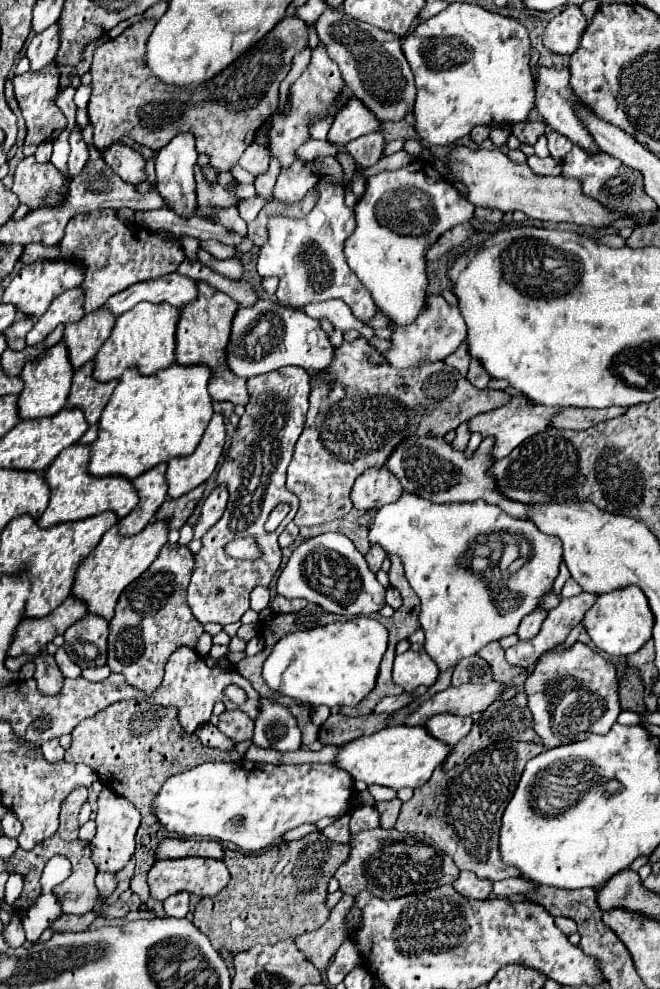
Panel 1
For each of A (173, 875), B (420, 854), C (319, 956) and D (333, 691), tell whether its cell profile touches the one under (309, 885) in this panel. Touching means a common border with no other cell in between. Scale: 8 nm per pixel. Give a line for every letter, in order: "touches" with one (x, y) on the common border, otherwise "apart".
A: touches (227, 882)
B: touches (345, 860)
C: touches (315, 928)
D: apart

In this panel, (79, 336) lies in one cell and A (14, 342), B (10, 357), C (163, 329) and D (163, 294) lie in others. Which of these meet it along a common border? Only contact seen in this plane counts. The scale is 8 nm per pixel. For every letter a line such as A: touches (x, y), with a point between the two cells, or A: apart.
A: apart
B: touches (63, 332)
C: touches (106, 339)
D: touches (110, 311)

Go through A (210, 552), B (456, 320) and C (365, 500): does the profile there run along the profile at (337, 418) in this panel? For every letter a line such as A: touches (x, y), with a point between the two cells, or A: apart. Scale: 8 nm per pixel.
A: touches (293, 452)
B: touches (408, 367)
C: touches (357, 478)

